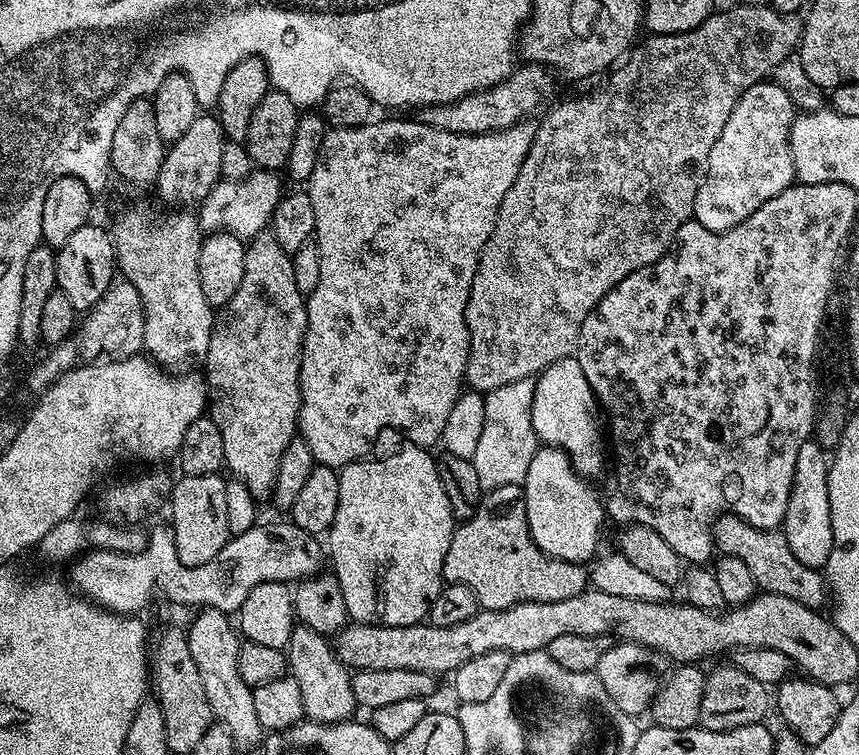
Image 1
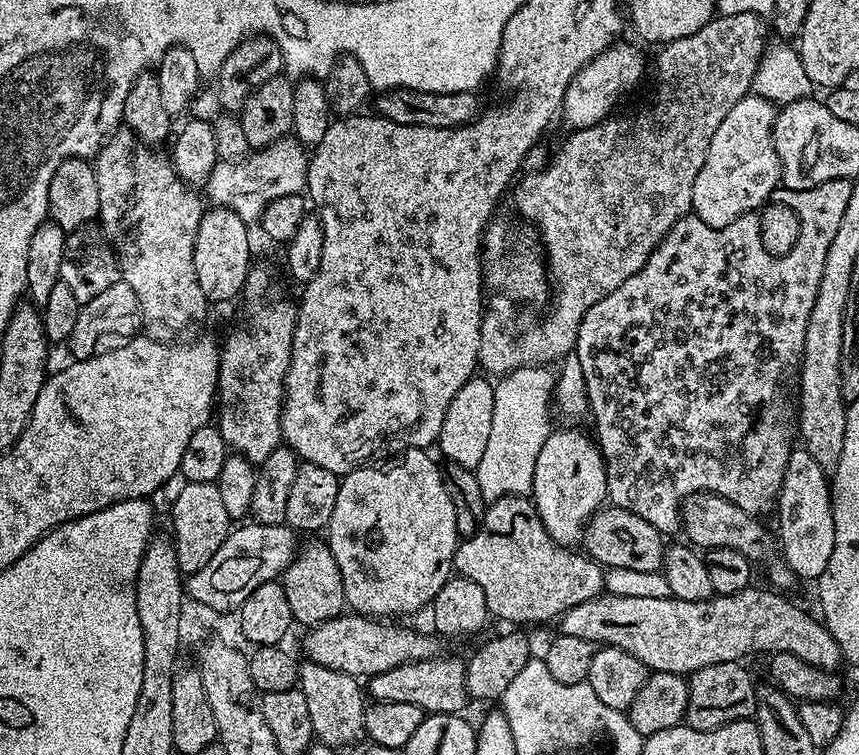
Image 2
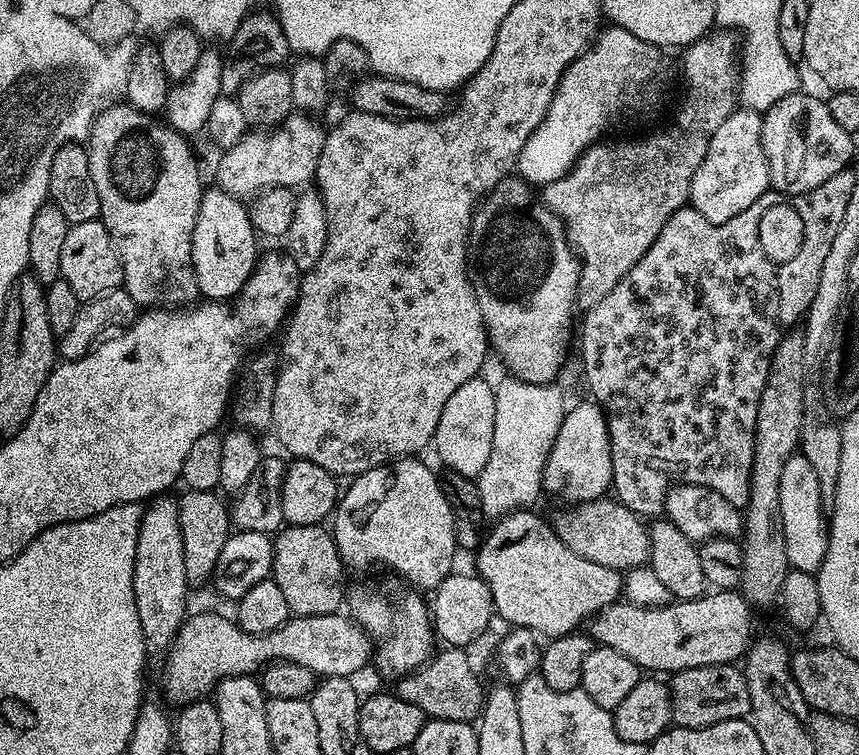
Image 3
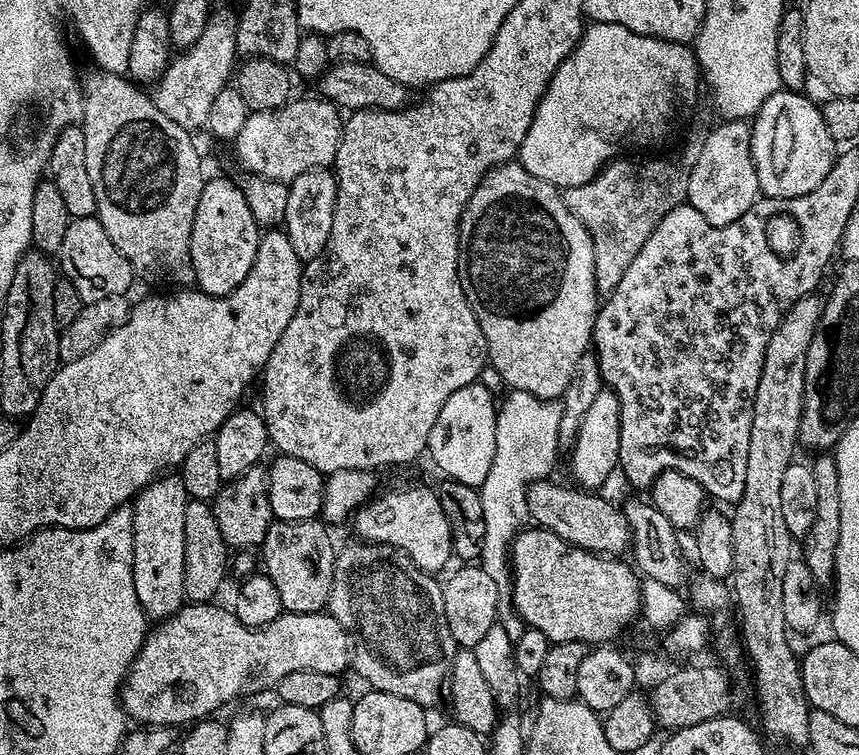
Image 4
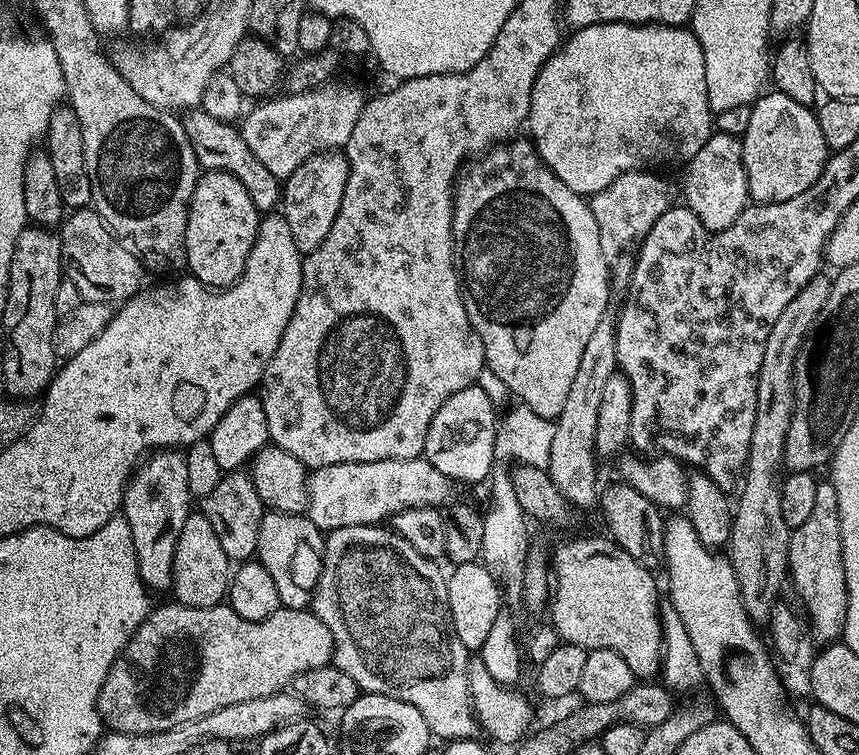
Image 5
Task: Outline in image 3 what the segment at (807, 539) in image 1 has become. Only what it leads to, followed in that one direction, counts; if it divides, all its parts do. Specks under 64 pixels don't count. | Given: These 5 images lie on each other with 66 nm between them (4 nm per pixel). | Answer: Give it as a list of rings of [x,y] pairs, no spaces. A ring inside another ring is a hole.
[[[793,454],[782,466],[782,479],[778,481],[778,506],[782,514],[782,534],[786,538],[788,563],[793,569],[817,573],[828,549],[828,526],[826,507],[818,486],[813,467],[801,454]],[[792,468],[800,468],[800,500],[816,500],[816,508],[792,508]]]

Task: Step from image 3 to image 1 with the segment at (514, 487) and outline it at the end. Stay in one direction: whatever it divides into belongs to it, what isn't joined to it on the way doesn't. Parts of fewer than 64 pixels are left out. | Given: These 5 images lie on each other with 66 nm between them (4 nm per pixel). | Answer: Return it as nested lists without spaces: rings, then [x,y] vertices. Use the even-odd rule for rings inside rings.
[[[535,379],[510,382],[510,386],[498,386],[498,390],[484,396],[486,423],[482,426],[482,439],[471,461],[474,470],[478,470],[478,482],[486,490],[524,483],[526,470],[530,470],[530,458],[534,458],[538,447],[532,421],[536,383]]]

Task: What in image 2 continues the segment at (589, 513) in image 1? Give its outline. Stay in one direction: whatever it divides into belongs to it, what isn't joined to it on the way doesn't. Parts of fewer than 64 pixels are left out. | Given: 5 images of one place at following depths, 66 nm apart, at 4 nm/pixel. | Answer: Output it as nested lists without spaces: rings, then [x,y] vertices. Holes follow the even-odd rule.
[[[564,428],[561,432],[549,431],[538,462],[534,462],[534,482],[530,499],[536,505],[536,513],[544,529],[554,542],[565,546],[581,543],[588,519],[608,500],[608,475],[604,469],[604,455],[591,435],[576,428]]]

